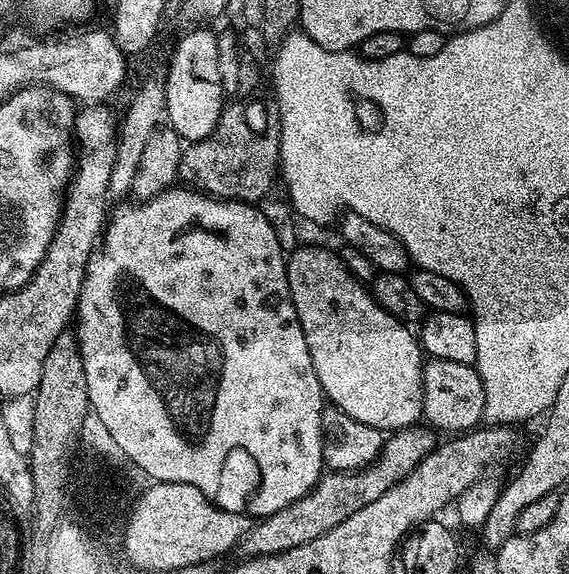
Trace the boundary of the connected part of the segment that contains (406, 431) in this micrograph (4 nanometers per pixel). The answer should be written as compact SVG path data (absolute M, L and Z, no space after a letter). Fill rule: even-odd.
M413 426L404 428L401 432L391 433L385 439L380 457L374 464L368 464L361 468L359 472L333 472L325 471L320 480L311 492L278 510L274 514L263 517L255 523L247 534L240 539L238 552L241 557L249 556L269 556L290 550L294 546L302 546L306 542L314 542L314 538L322 538L338 522L346 522L350 514L358 514L362 506L370 506L370 502L375 502L377 498L382 498L390 486L402 482L406 474L410 474L436 449L438 436L431 427ZM258 524L258 525L256 525Z

